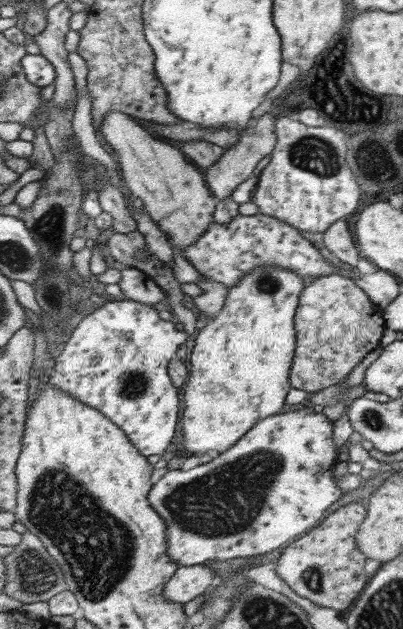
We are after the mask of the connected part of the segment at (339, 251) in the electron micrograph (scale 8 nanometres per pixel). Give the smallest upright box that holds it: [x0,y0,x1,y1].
[318,218,361,266]

